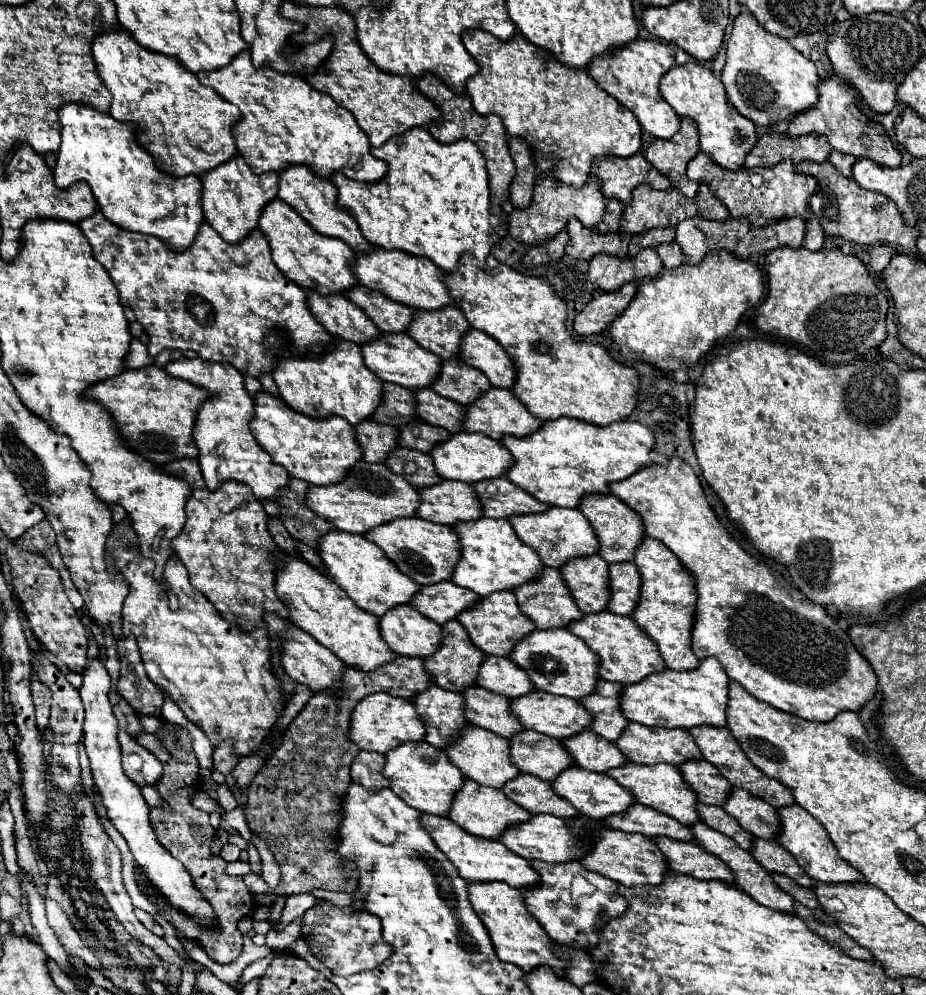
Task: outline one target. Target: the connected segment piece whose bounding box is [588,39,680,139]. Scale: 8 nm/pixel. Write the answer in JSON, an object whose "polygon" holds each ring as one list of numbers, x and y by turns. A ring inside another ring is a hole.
{"polygon":[[636,39,612,53,596,57,588,65,590,77,600,89,610,93,640,121,642,129,656,139,670,139,680,129,680,117,660,95,660,79,674,67,674,51,670,45,652,39]]}

